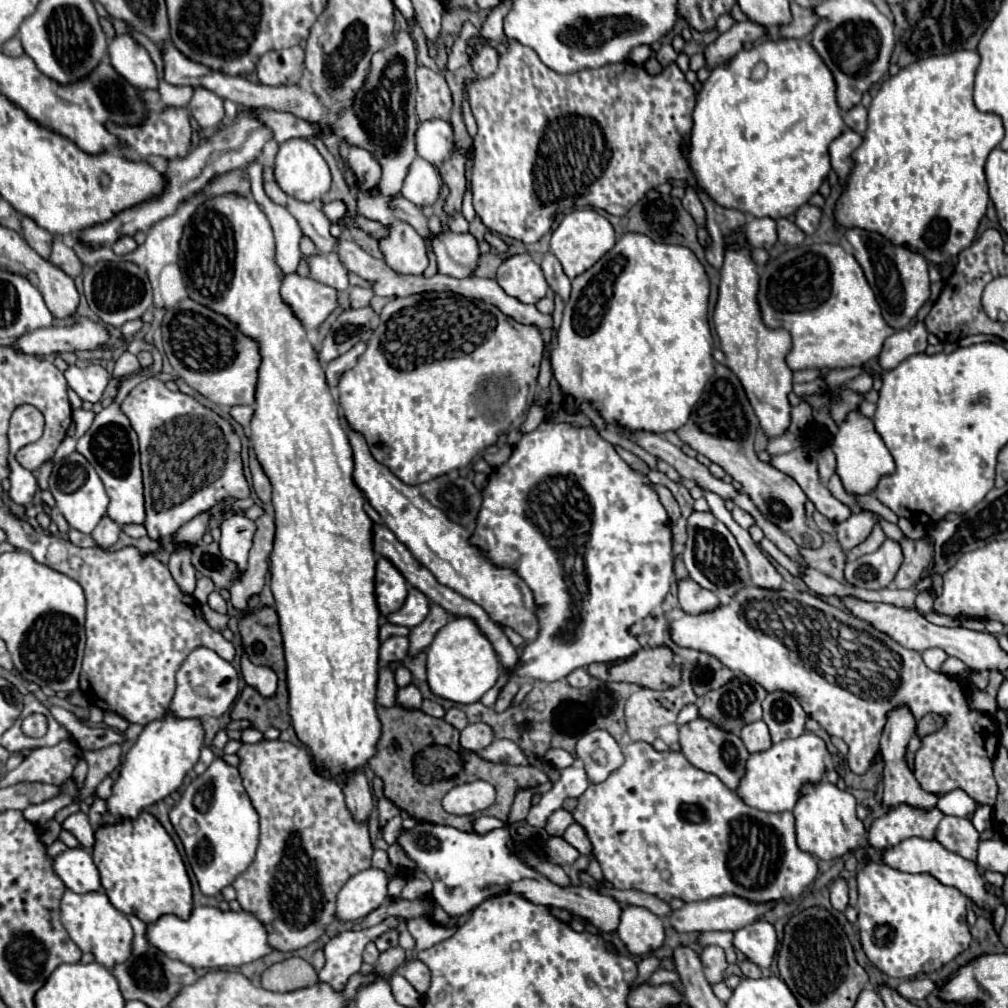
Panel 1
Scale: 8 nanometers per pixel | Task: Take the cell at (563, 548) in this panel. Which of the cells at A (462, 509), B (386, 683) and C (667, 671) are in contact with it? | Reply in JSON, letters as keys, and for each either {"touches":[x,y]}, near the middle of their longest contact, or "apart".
{"A":{"touches":[504,567]},"B":"apart","C":{"touches":[633,653]}}

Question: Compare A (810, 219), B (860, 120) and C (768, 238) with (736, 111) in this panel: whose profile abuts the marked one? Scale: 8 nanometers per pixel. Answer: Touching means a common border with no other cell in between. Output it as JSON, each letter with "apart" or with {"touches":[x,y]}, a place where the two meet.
{"A":{"touches":[798,208]},"B":{"touches":[843,120]},"C":{"touches":[761,217]}}

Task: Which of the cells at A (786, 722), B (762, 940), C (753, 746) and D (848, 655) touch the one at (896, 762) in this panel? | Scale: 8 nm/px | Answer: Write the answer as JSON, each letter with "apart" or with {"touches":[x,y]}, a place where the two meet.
{"A":"apart","B":"apart","C":"apart","D":{"touches":[897,708]}}

